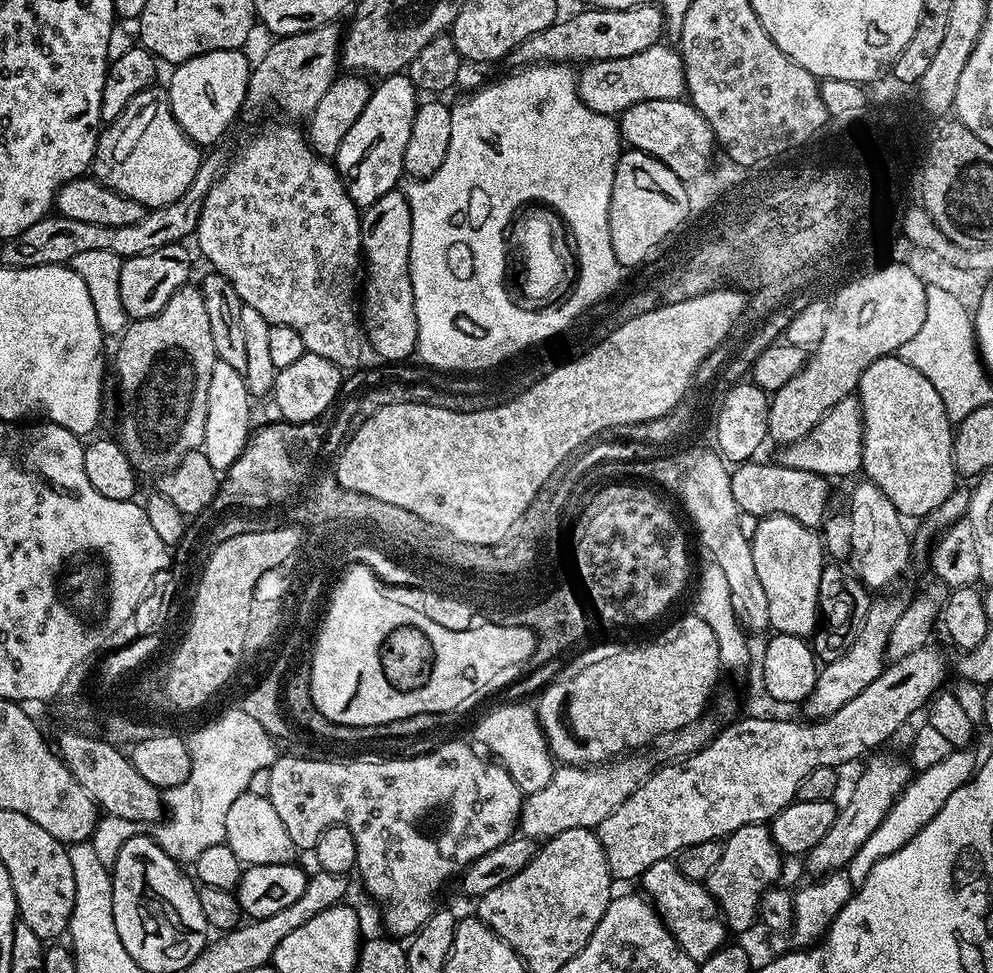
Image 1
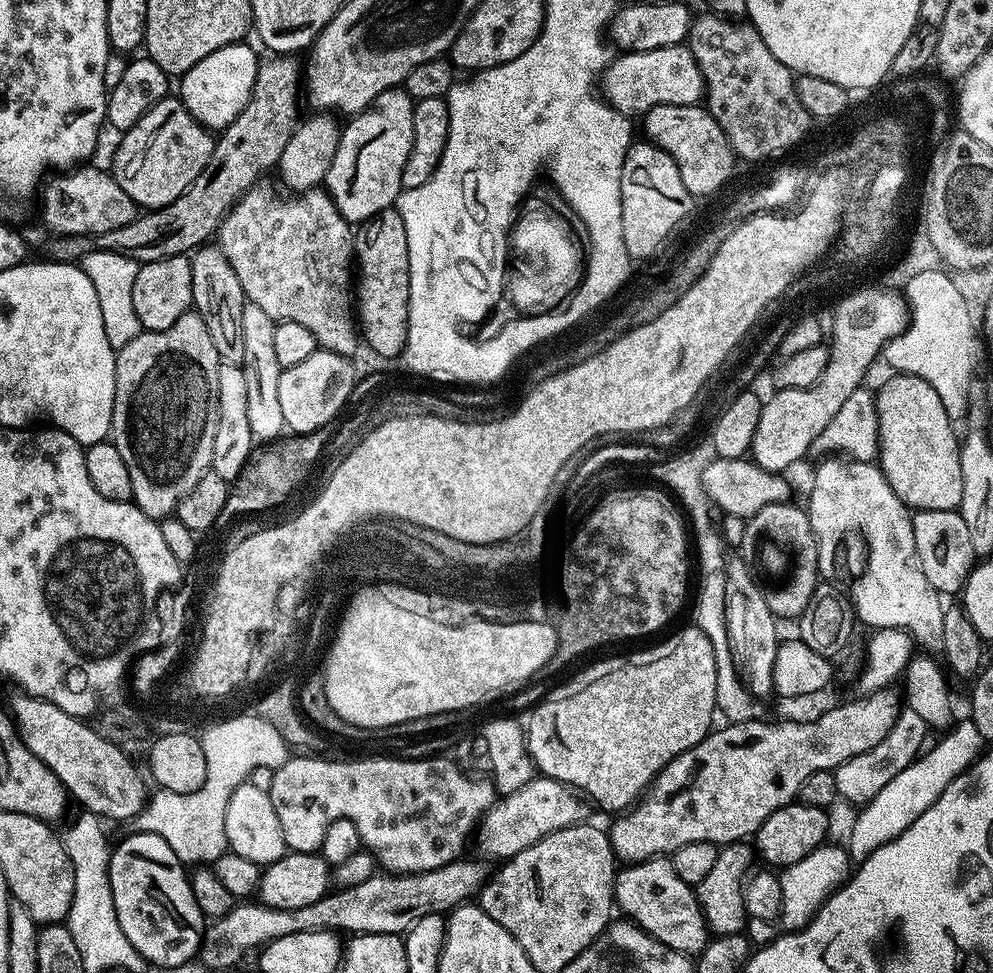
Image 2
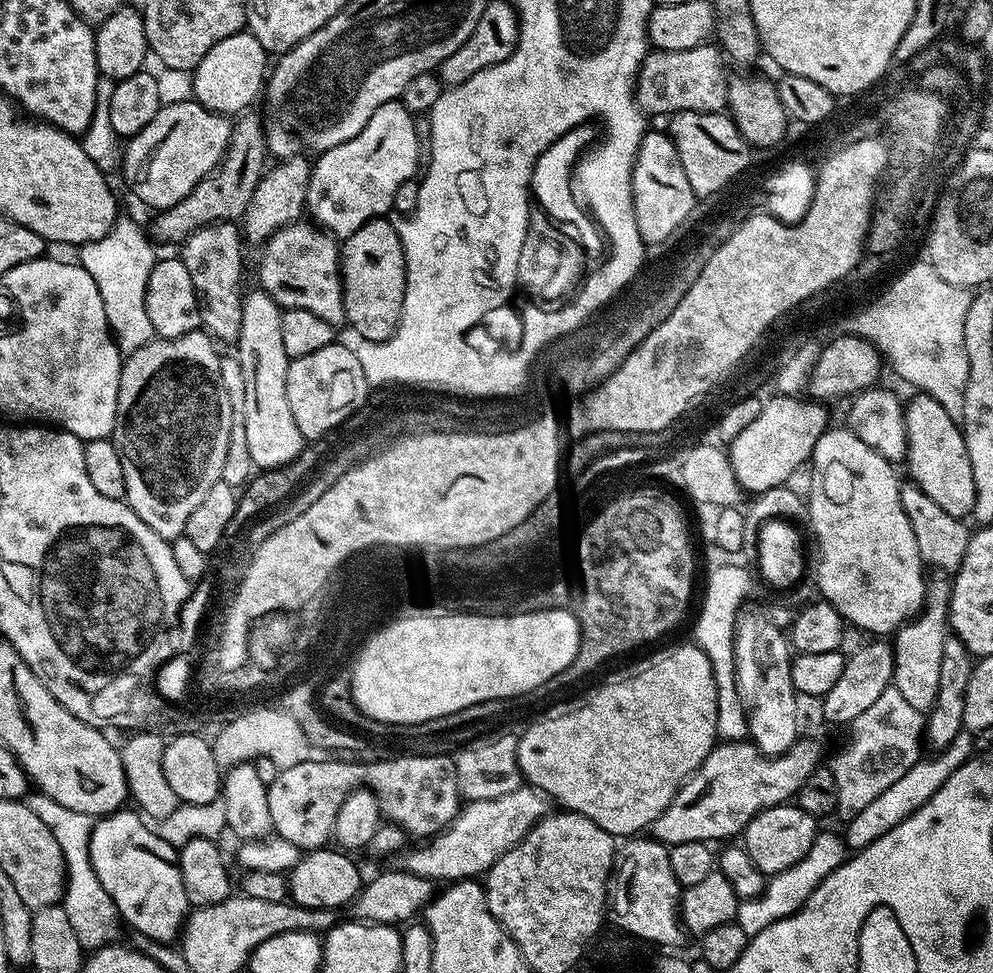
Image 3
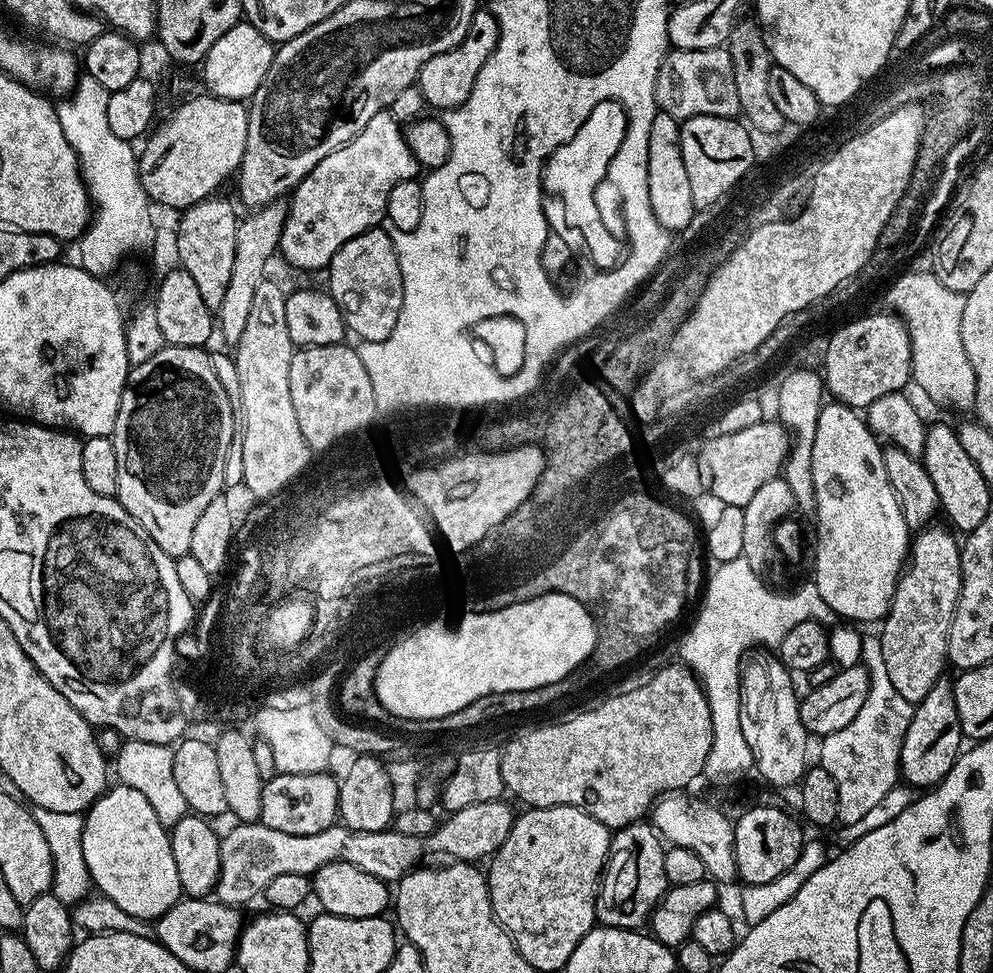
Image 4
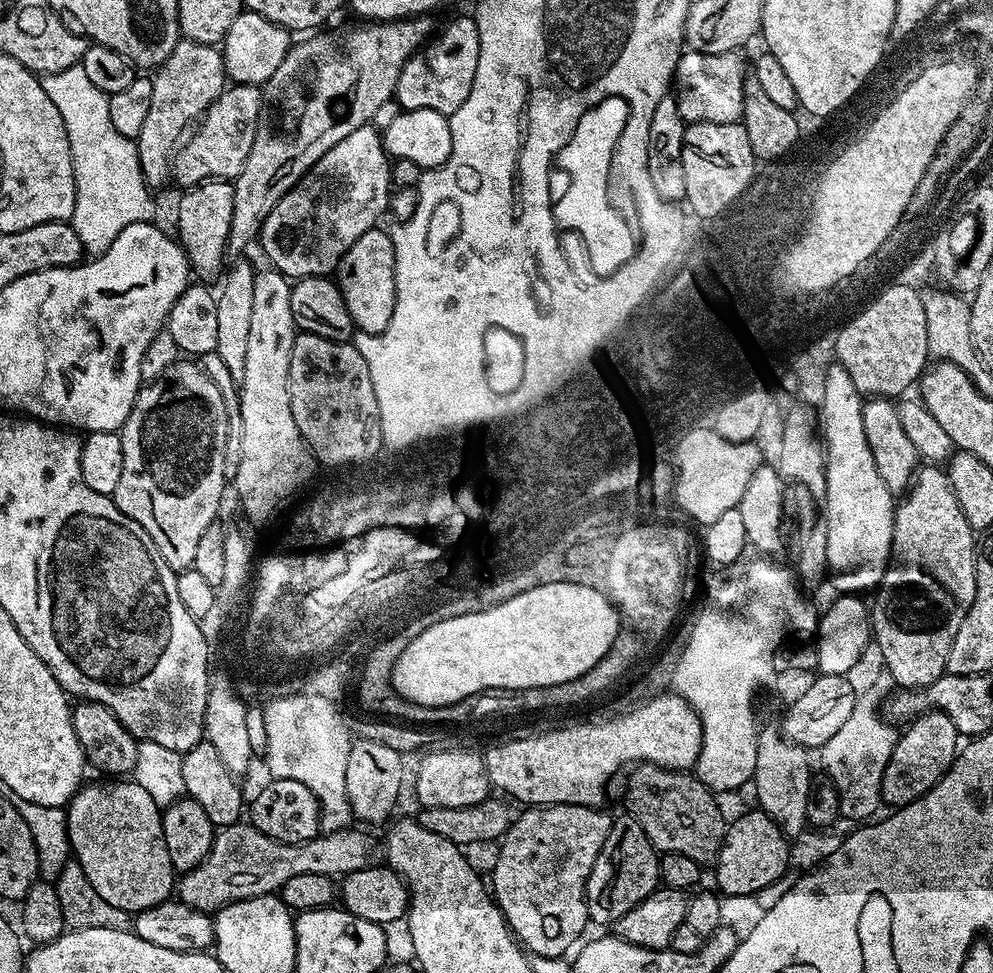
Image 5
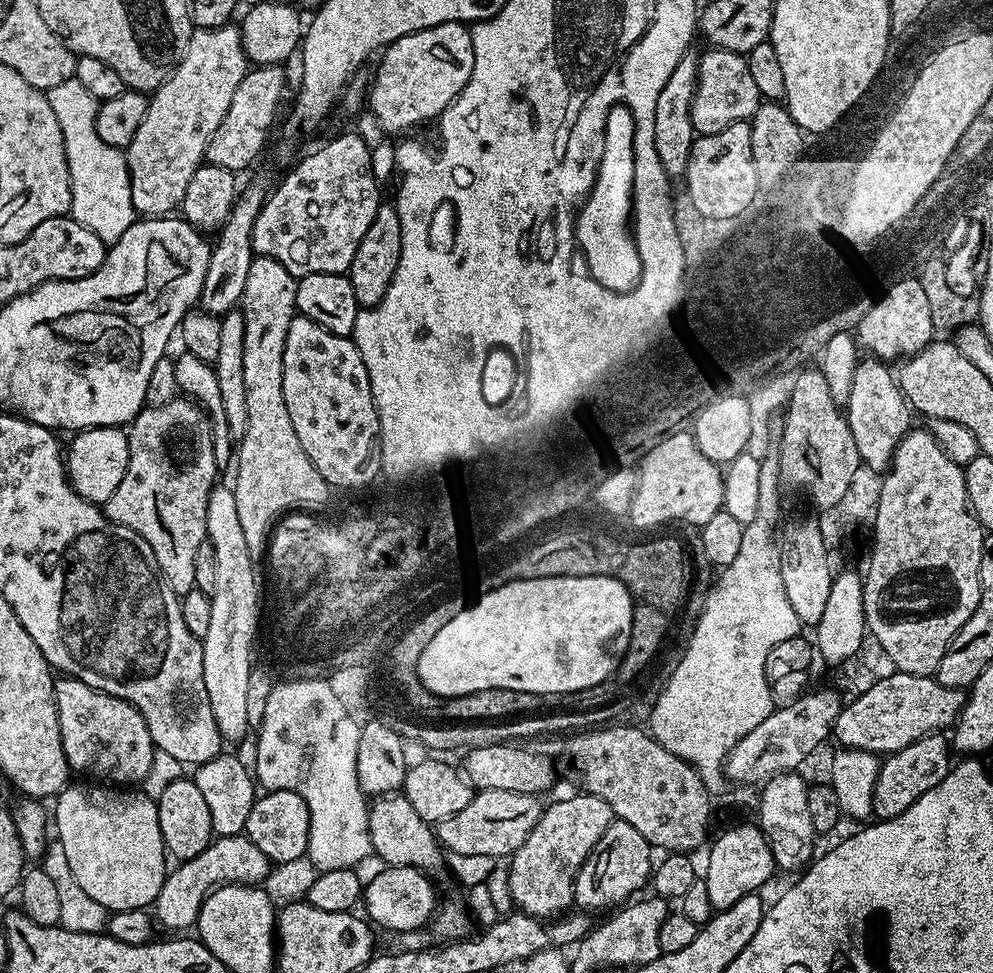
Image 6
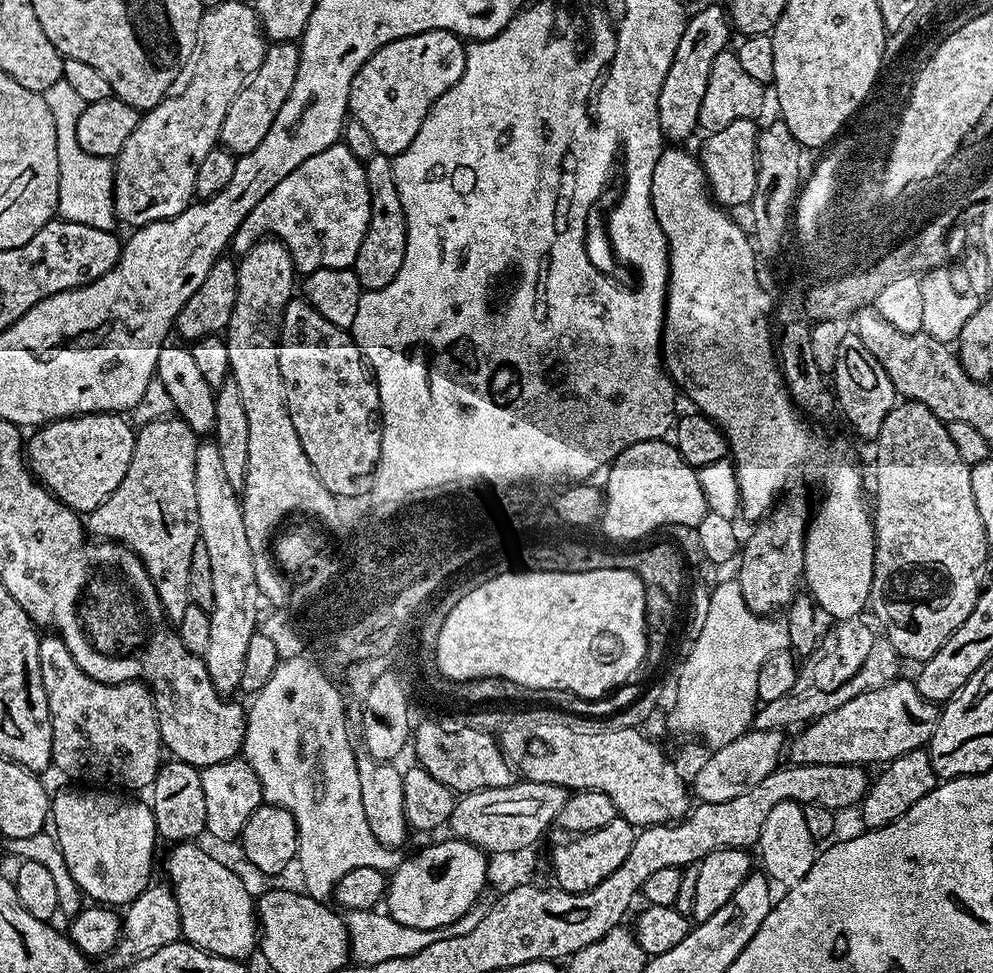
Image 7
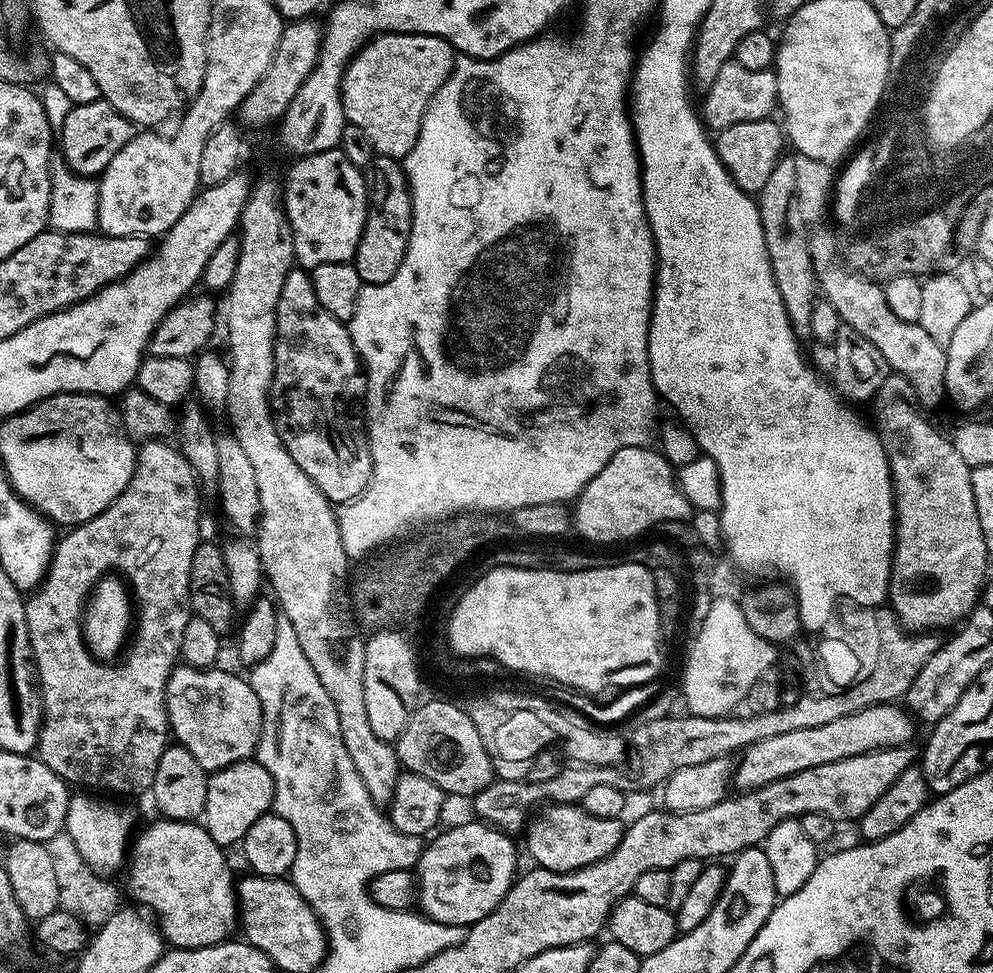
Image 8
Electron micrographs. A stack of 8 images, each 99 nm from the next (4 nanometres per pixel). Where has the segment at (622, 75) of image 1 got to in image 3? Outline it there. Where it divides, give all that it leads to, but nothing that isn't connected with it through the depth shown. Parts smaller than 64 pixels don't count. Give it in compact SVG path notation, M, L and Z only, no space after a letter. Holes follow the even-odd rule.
M705 42L690 50L649 51L634 85L634 99L641 112L663 118L678 112L724 112L728 107L730 76L724 73L726 60L721 49L710 45Z

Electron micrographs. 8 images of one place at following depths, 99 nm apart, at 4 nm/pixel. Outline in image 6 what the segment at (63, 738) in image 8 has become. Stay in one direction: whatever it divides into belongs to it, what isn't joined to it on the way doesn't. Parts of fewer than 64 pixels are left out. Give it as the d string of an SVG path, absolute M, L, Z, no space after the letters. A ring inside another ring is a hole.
M187 398L141 408L127 429L130 458L126 474L122 474L118 490L102 505L105 516L130 526L150 542L165 582L179 597L196 587L194 554L207 537L206 506L218 484L214 433L208 419L209 413ZM61 675L53 683L52 693L58 714L58 726L62 738L62 750L66 762L73 773L81 772L81 777L92 782L103 782L108 786L136 786L147 776L150 770L154 745L150 738L150 730L146 720L128 700L114 698L102 690L94 690L86 686L86 682L76 680L72 676Z

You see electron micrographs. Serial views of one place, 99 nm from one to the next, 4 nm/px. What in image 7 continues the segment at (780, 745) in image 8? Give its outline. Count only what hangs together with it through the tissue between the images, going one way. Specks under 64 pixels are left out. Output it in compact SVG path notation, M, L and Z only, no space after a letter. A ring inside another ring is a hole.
M897 678L878 690L870 690L850 698L850 702L842 702L830 714L822 714L801 727L796 737L791 737L786 756L794 764L859 764L883 766L894 758L906 754L910 750L918 750L927 745L934 734L934 726L938 726L940 717L937 705L930 703L922 694L918 694L915 683L911 679Z

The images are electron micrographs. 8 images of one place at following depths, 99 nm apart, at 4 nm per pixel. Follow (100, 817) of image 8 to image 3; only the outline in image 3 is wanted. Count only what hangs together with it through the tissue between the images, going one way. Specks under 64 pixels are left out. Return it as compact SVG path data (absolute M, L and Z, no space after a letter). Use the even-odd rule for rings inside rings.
M129 810L113 812L97 819L92 825L90 862L98 882L106 886L106 894L120 911L120 919L135 933L170 945L181 935L184 921L188 919L190 905L182 886L182 874L176 863L177 849L160 837L159 831L147 828Z

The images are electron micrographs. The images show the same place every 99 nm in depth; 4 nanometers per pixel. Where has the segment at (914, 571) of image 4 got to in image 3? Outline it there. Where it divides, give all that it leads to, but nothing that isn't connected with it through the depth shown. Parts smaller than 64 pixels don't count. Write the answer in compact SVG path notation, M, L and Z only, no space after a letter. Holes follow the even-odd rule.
M927 581L927 595L919 615L912 617L894 633L892 684L914 706L914 710L927 713L938 698L938 677L942 666L942 642L946 635L948 622L948 599L952 597L949 581Z

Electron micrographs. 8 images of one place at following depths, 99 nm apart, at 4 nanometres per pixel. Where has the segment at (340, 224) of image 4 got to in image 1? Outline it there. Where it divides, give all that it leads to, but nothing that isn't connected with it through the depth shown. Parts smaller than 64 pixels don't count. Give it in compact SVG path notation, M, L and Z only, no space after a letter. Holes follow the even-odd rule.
M406 74L385 76L373 87L366 110L358 114L358 122L354 122L346 138L342 138L342 146L336 152L334 163L357 208L363 210L370 207L382 198L382 194L393 191L401 183L400 176L405 175L403 155L410 139L417 105L416 87Z

